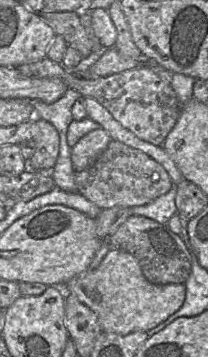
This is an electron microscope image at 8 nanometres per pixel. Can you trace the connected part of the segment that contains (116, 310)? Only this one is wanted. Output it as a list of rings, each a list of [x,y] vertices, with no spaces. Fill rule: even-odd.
[[[116,248],[109,249],[96,269],[86,270],[73,277],[65,287],[66,292],[74,294],[97,314],[103,331],[119,335],[149,331],[175,313],[186,295],[184,284],[158,285],[149,282],[137,259],[129,252]]]

